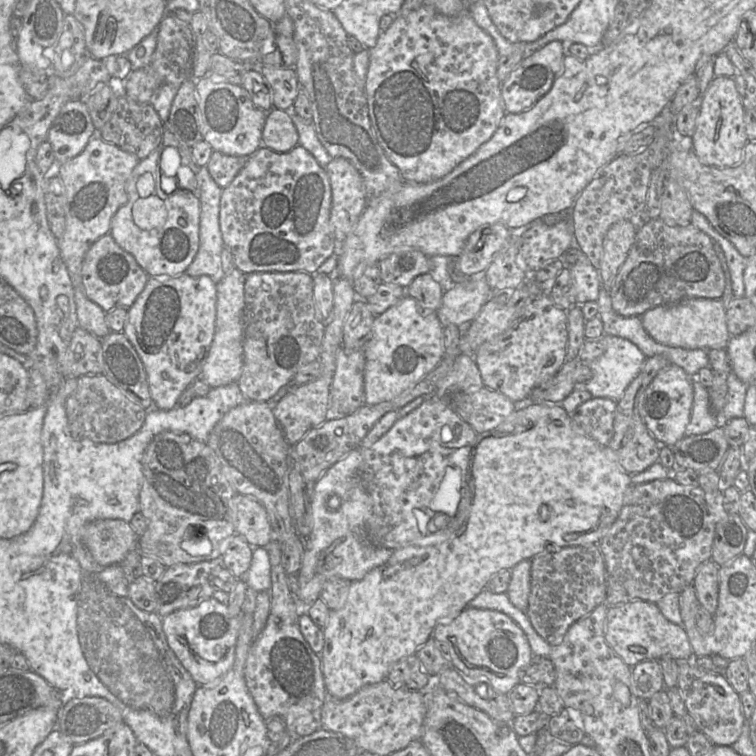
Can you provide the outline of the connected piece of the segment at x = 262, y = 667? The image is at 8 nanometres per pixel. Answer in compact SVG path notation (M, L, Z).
M273 538L265 548L271 569L270 613L265 627L249 650L244 679L264 720L272 716L281 717L293 741L296 737L322 729L321 712L326 688L320 655L311 649L299 628L301 608L287 584L281 561L281 545Z

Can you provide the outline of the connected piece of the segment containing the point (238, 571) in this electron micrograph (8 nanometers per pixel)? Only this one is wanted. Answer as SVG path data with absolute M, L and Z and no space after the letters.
M234 534L225 539L220 545L222 566L234 576L245 576L251 565L253 549L240 534Z

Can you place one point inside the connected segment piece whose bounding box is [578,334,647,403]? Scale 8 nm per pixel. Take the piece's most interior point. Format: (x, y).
(622, 360)

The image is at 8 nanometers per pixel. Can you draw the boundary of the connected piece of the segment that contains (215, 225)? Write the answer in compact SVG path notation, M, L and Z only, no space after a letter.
M206 166L199 169L196 177L200 201L199 248L185 273L192 277L207 275L218 281L224 276L221 253L225 245L219 223L222 188L212 179Z

